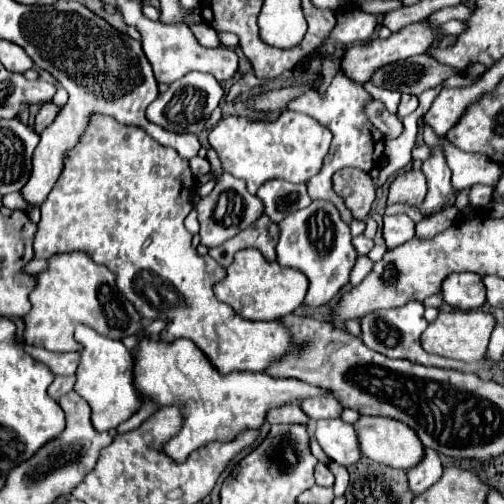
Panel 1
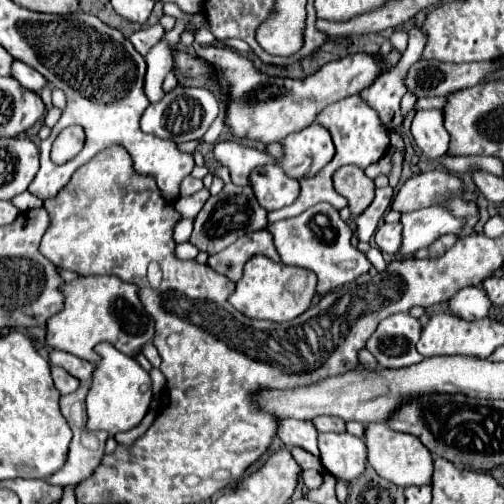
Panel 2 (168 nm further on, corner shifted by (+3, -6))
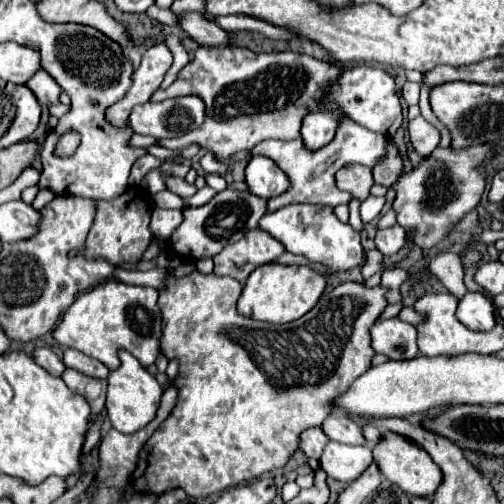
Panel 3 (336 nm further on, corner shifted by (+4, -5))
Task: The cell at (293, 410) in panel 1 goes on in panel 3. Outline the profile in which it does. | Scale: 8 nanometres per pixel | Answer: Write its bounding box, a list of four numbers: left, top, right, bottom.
[298,426,328,460]

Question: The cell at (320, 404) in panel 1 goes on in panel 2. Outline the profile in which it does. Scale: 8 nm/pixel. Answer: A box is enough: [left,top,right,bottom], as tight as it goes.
[313,415,345,433]

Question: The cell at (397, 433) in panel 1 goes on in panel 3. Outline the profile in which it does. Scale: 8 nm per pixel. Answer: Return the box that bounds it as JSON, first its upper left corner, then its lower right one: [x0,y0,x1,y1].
[374,432,442,496]

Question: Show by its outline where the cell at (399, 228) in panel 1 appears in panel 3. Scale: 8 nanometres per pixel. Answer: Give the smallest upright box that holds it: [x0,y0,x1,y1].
[376,224,404,256]

